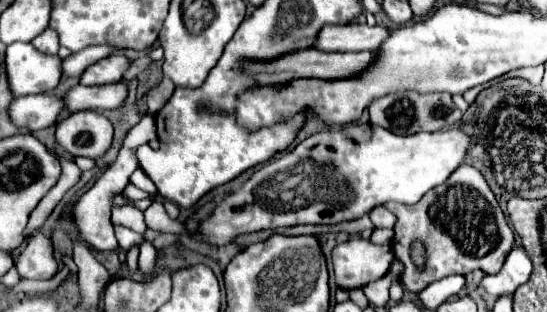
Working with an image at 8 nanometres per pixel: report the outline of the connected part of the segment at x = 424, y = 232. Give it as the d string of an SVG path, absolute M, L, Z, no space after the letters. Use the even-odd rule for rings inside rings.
M462 164L456 172L452 172L452 176L444 184L426 192L420 202L416 202L412 206L406 206L400 202L386 202L384 208L388 208L396 216L392 250L394 250L394 256L398 260L402 260L406 266L400 280L408 290L412 290L414 293L421 292L430 285L430 282L440 280L448 274L468 274L476 268L482 268L482 272L486 272L486 274L498 274L504 266L504 260L506 260L512 244L514 244L514 234L504 218L504 212L498 206L498 200L494 198L492 188L488 186L482 172L476 170L474 166L468 166L468 164ZM414 240L422 242L422 246L424 246L424 252L426 252L424 268L418 268L412 262L410 244L414 244Z

